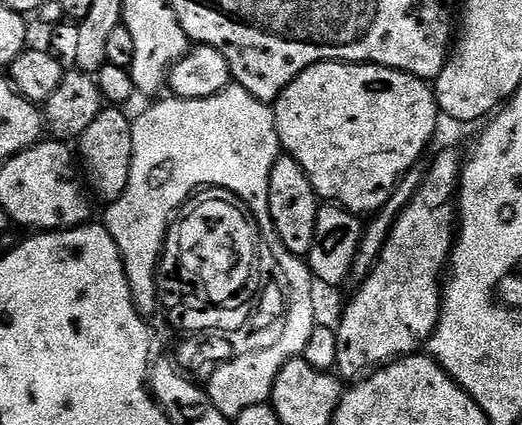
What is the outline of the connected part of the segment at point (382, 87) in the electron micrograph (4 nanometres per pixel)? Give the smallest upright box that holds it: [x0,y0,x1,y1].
[272,62,440,216]

